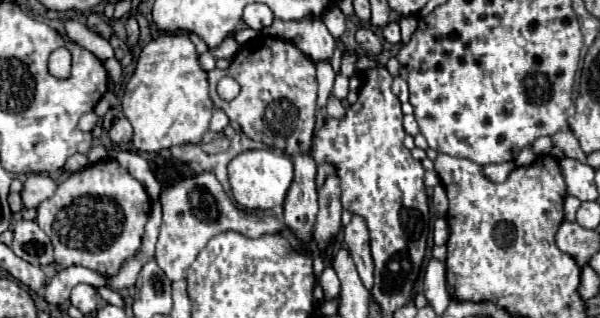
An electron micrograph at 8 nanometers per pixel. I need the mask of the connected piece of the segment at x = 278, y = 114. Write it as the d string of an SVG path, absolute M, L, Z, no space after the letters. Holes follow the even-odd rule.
M259 33L259 37L241 45L241 49L237 51L227 69L215 67L209 71L209 85L215 107L223 109L231 121L239 123L241 131L249 139L281 149L293 161L295 177L283 203L285 209L283 221L287 227L291 227L291 231L295 231L299 241L307 243L313 235L313 225L317 217L317 189L315 189L317 163L311 157L313 127L317 117L315 63L291 41ZM225 75L231 75L241 85L241 93L233 101L223 101L215 89L219 79Z

